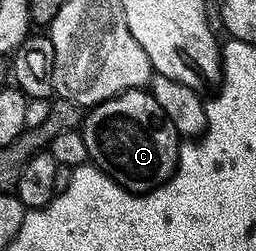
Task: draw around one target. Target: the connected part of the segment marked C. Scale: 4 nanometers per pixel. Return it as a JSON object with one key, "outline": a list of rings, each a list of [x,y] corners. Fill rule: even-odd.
{"outline":[[[147,88],[125,89],[83,114],[88,160],[129,193],[150,193],[175,175],[182,138]]]}

